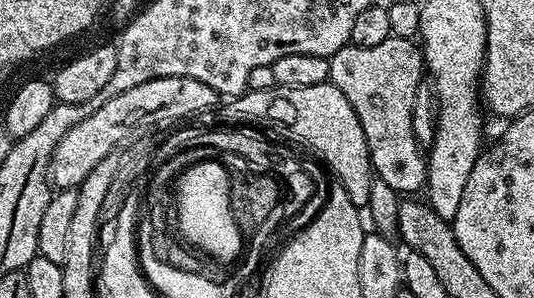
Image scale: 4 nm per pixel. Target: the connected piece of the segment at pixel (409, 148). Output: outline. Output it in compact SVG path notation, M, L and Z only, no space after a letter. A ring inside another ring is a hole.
M392 36L373 48L350 44L342 46L330 59L329 80L334 86L341 88L341 92L345 92L345 100L353 104L357 120L361 120L361 128L365 130L365 140L369 144L373 174L385 180L385 184L389 184L389 188L393 188L400 196L418 195L415 193L418 190L420 193L427 184L427 160L413 132L414 97L417 96L418 85L425 80L422 49L412 39Z

